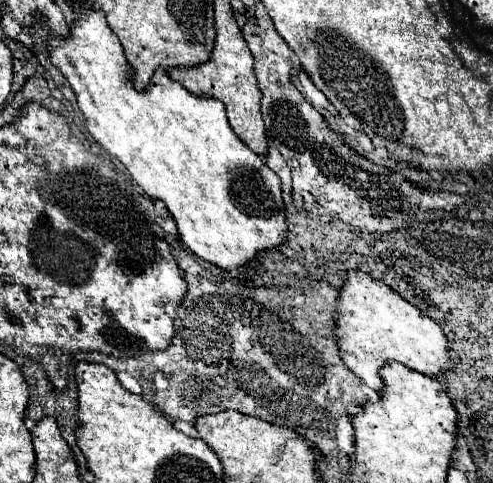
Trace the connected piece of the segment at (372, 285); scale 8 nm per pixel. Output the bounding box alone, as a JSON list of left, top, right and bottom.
[334,269,450,393]

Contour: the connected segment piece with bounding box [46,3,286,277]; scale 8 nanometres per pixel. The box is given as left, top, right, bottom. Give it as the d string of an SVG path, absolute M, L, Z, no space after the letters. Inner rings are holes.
M72 3L72 27L68 37L50 35L46 39L50 61L68 79L76 93L78 107L86 117L90 135L114 157L118 157L132 179L152 197L162 199L178 225L182 243L200 259L218 265L234 277L248 277L248 263L254 251L278 247L286 237L284 201L280 195L280 179L266 167L260 155L248 149L232 131L226 119L224 103L214 97L194 95L184 85L172 81L164 67L156 67L146 91L134 89L134 71L126 61L122 43L108 27L106 15L100 9L88 9L82 3Z

